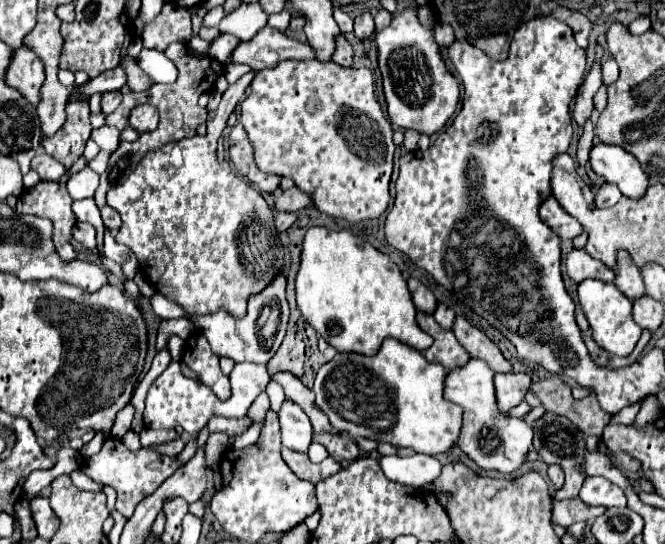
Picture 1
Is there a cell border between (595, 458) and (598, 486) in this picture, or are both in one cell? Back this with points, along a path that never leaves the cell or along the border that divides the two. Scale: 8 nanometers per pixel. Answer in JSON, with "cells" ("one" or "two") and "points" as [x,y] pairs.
{"cells":"two","points":[[587,476],[602,476],[608,478],[612,483],[615,483],[616,485],[618,485],[618,487],[621,487],[623,490],[625,490]]}

